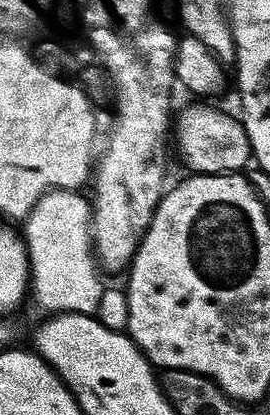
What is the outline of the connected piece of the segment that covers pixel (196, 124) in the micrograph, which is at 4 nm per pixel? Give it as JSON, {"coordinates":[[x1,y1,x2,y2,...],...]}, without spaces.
{"coordinates":[[189,107,181,116,176,116,175,137,176,133,181,159,193,175,236,175,254,162,251,137,247,137,244,122,240,118,232,119,225,111,216,111,213,107]]}

